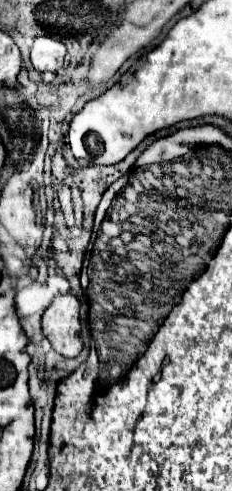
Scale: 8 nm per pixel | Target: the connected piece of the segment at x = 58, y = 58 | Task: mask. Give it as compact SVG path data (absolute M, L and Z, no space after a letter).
M49 35L35 37L31 45L31 63L37 71L57 71L65 59L65 45Z

